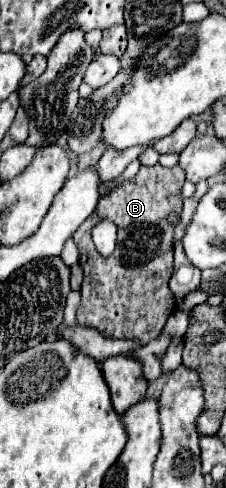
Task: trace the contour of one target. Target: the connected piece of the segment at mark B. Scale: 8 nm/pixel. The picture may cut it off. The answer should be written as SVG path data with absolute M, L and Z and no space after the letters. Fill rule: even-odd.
M160 164L156 166L140 166L138 174L124 182L120 188L116 188L112 194L104 196L96 210L90 214L90 218L84 220L84 224L76 230L74 242L80 248L80 266L84 270L84 282L82 282L82 304L78 308L78 322L84 326L94 326L98 332L102 332L108 338L134 338L142 346L150 340L158 338L168 316L176 310L176 300L170 292L170 276L172 276L172 232L174 228L168 224L168 214L176 208L182 208L180 200L180 188L184 184L184 172L182 168L164 168ZM100 220L112 220L118 226L118 246L110 256L102 256L96 252L92 242L92 228Z

